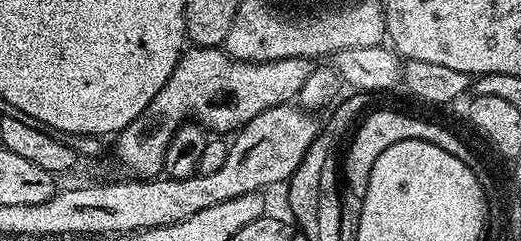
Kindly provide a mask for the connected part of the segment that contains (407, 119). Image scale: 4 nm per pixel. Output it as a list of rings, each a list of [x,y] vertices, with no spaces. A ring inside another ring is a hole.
[[[371,110],[357,124],[356,130],[349,140],[349,143],[351,142],[350,148],[348,148],[348,143],[344,151],[344,158],[340,163],[340,175],[344,180],[345,190],[356,193],[356,197],[362,199],[368,193],[368,181],[372,177],[372,165],[376,165],[380,153],[384,153],[384,149],[389,149],[391,145],[396,145],[400,141],[416,141],[419,139],[452,153],[456,158],[460,155],[466,155],[466,151],[462,151],[462,147],[458,147],[458,143],[454,143],[455,132],[453,130],[445,131],[438,123],[429,123],[426,119],[417,119],[414,115],[405,115],[402,111],[373,111]]]

